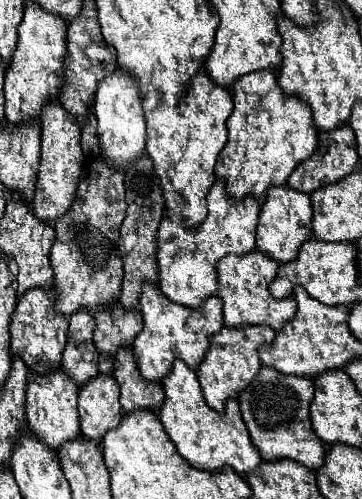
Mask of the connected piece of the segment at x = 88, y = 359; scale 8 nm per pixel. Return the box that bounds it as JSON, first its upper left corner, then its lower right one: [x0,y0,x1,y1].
[62,310,98,386]

